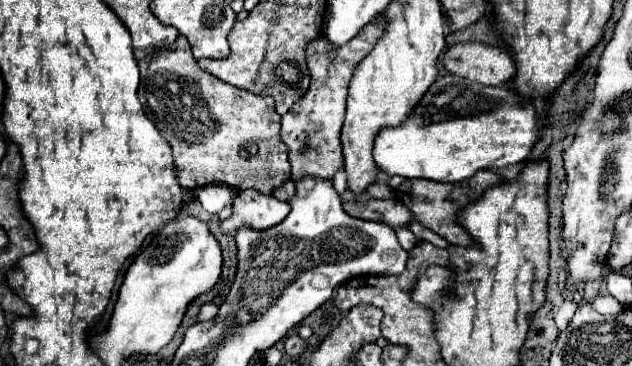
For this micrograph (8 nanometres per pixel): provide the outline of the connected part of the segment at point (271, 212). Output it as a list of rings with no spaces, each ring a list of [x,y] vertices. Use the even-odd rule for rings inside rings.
[[[255,189],[239,191],[233,205],[233,215],[219,222],[221,229],[235,231],[239,227],[251,227],[255,231],[271,229],[279,225],[289,213],[289,203],[275,199],[273,195],[263,195]]]

